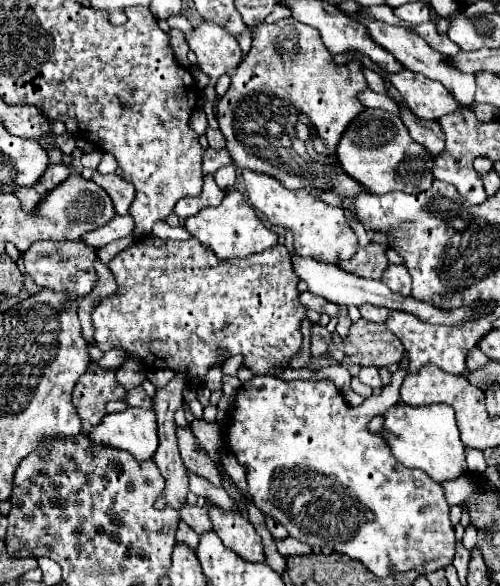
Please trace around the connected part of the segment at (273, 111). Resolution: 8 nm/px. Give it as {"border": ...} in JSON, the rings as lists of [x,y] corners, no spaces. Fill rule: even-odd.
{"border":[[[282,19],[278,23],[260,23],[254,29],[254,41],[250,53],[242,59],[232,75],[230,89],[218,101],[218,123],[220,131],[226,137],[226,149],[232,155],[232,161],[240,169],[250,169],[256,173],[266,173],[280,181],[286,189],[304,189],[314,187],[318,191],[332,191],[342,201],[352,201],[356,195],[366,193],[366,189],[350,177],[336,155],[336,147],[364,105],[358,99],[358,93],[368,85],[362,81],[362,65],[360,61],[352,61],[346,65],[336,65],[328,49],[324,47],[320,33],[314,27],[308,27],[296,19]],[[274,119],[296,119],[292,125],[278,123]]]}

